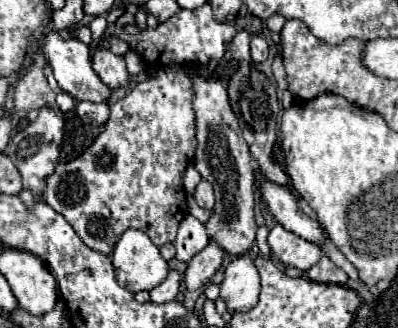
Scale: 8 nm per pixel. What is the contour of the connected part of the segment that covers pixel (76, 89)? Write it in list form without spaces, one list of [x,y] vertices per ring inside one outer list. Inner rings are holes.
[[[47,32],[41,38],[41,52],[45,54],[49,66],[53,68],[53,76],[59,82],[59,86],[69,92],[75,100],[89,100],[89,102],[107,102],[111,98],[111,88],[105,86],[99,76],[95,74],[91,60],[89,60],[89,48],[73,38],[63,38],[59,32]]]

